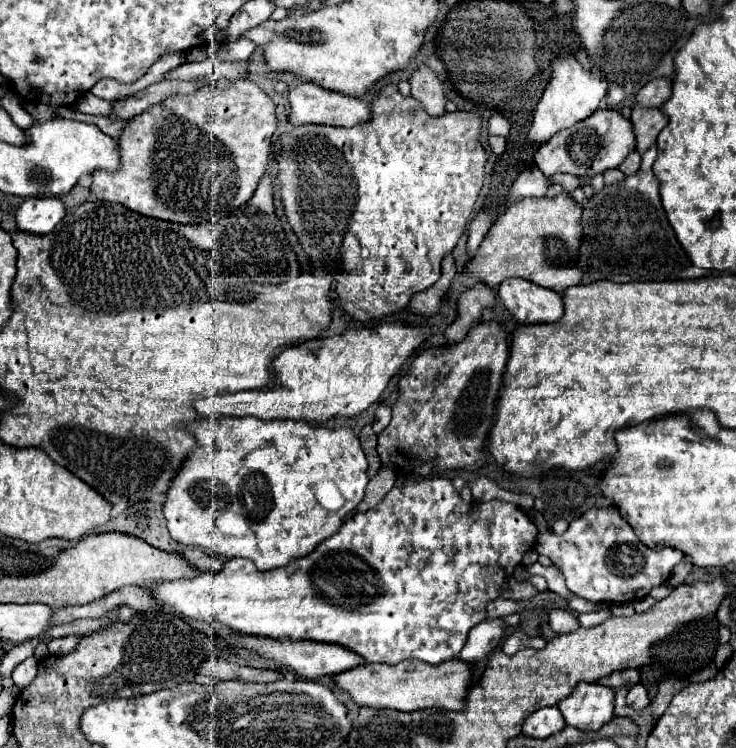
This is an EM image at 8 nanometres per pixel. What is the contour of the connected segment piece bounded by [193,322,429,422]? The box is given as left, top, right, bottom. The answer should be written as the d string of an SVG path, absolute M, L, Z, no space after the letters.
M385 322L375 328L347 330L333 338L315 338L283 350L271 364L275 382L271 388L247 390L237 394L217 394L213 398L195 400L195 410L207 418L217 416L255 416L259 420L297 420L297 422L325 422L333 416L357 416L367 410L385 390L387 382L399 372L401 364L411 352L429 336L429 328L411 328L401 322Z

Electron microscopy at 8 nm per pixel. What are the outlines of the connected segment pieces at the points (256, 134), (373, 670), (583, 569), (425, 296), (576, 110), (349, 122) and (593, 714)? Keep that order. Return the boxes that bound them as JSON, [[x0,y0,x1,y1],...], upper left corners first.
[[93,78,277,224],[335,658,473,712],[535,506,683,604],[409,256,457,318],[527,54,609,142],[289,82,371,128],[559,682,615,732]]

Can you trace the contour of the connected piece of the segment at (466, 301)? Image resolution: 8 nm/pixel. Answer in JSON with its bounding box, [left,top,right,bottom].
[447,282,495,344]

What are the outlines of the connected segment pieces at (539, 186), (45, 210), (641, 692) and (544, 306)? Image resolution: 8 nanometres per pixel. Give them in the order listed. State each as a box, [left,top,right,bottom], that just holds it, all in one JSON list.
[[507,166,551,204],[15,198,65,236],[627,684,649,710],[499,278,563,324]]

